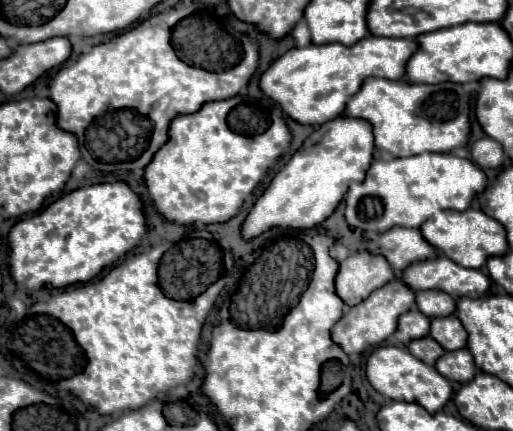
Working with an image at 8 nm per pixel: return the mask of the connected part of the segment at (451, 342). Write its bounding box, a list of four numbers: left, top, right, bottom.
[430,314,466,350]

